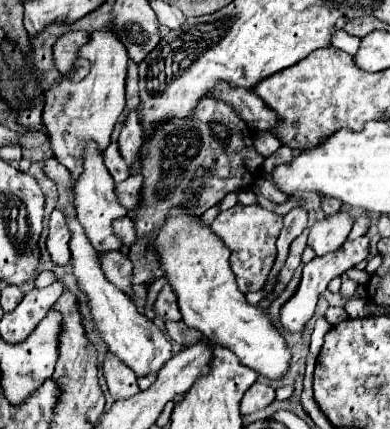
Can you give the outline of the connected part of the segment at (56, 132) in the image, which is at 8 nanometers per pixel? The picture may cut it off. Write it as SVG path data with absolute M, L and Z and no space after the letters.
M97 30L91 34L91 42L79 50L81 58L91 62L89 74L73 84L61 78L49 92L45 92L43 124L51 142L53 156L71 172L71 182L75 186L77 178L83 174L83 154L89 142L95 142L103 154L109 146L111 132L125 108L125 74L127 74L127 50L117 40L111 30Z

